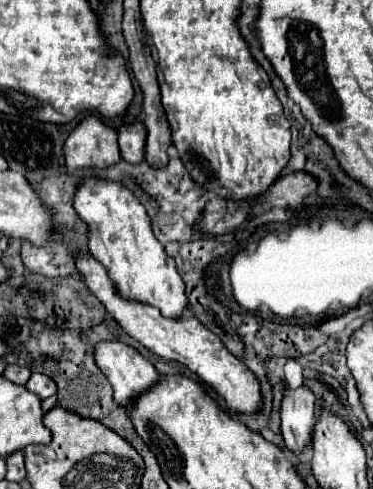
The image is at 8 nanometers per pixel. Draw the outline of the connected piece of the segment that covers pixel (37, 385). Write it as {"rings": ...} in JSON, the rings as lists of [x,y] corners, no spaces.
{"rings":[[[32,372],[30,380],[26,382],[26,388],[28,388],[30,392],[38,394],[42,400],[56,394],[56,384],[54,384],[54,380],[48,378],[48,376],[44,376],[44,374],[38,374],[38,372]]]}

